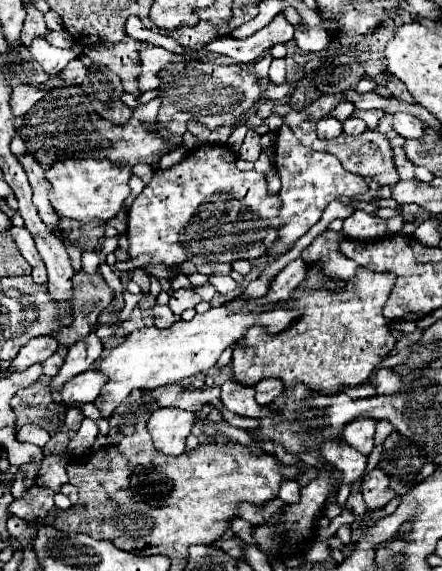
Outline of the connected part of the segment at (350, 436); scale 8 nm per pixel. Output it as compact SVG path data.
M355 418L343 430L343 440L359 450L361 454L369 456L373 450L373 436L375 436L375 420L373 418Z

